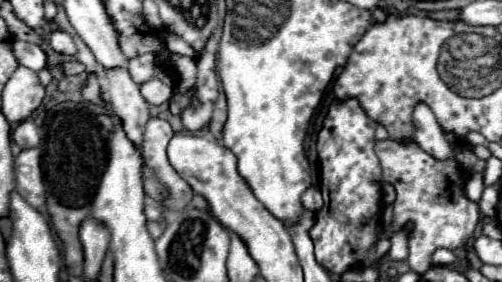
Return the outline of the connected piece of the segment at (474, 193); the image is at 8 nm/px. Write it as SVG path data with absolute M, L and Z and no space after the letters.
M472 174L472 176L466 180L466 184L464 184L464 192L466 192L466 198L468 198L468 200L478 202L480 196L482 196L482 190L484 190L482 174Z

